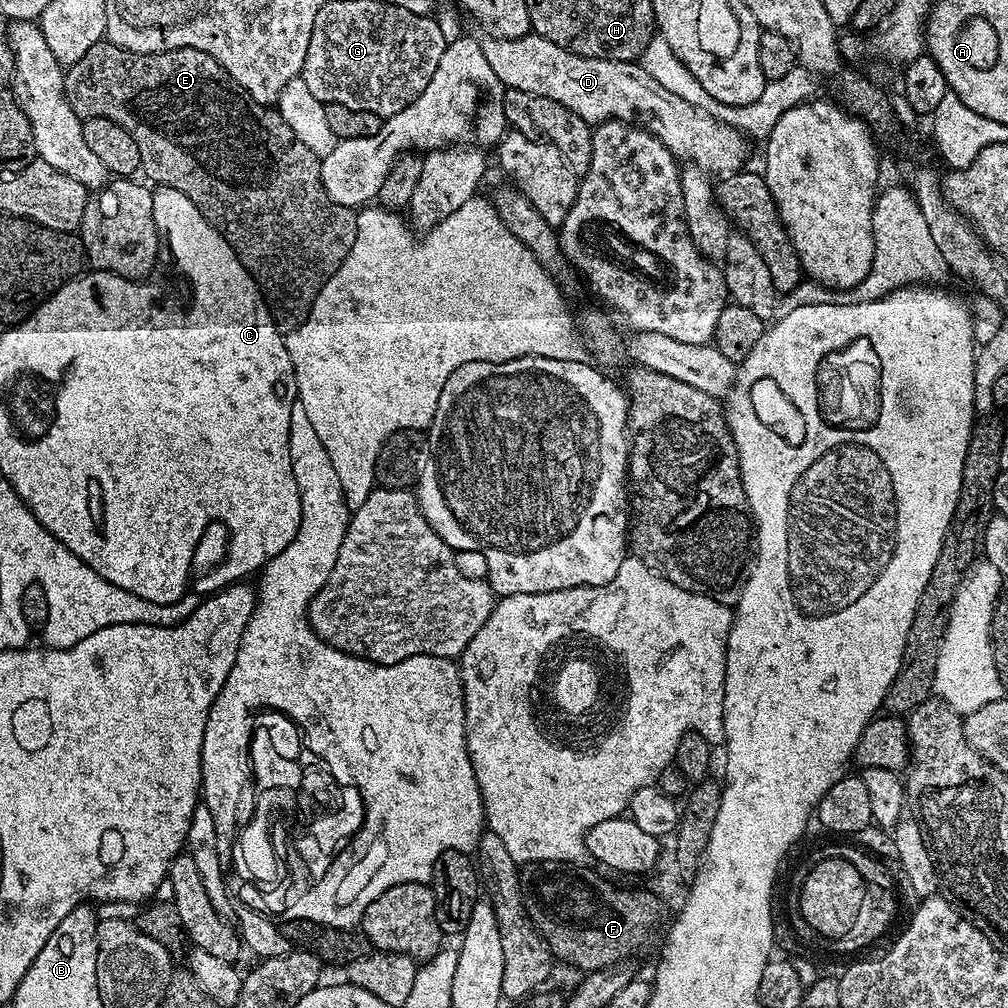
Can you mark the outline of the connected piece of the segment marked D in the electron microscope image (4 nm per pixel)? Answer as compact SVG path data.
M535 34L517 40L488 38L483 45L486 62L490 62L505 89L554 98L554 102L562 102L566 110L574 110L574 114L590 126L603 124L606 120L639 121L659 138L677 161L687 162L709 174L736 172L748 156L750 140L745 133L715 120L709 112L690 106L690 102L678 98L678 94L670 94L670 90L658 86L639 63L586 58L562 50L562 46L554 46L554 42Z

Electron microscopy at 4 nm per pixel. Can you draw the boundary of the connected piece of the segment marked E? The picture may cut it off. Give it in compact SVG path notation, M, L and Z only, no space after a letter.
M102 39L78 62L74 62L64 74L64 97L70 102L74 114L80 117L81 121L90 118L110 118L110 122L118 122L138 142L138 154L140 155L140 167L143 175L148 175L153 180L153 185L162 188L173 188L182 190L198 206L198 210L204 217L212 223L230 242L234 254L238 254L241 268L248 271L251 283L255 284L262 298L268 307L268 313L276 324L276 329L281 334L287 334L302 326L302 322L310 314L312 303L316 301L317 294L322 290L322 286L330 277L342 266L346 254L350 254L350 246L354 246L356 237L356 212L346 206L338 206L330 200L323 188L320 186L320 162L321 157L315 156L300 139L298 133L290 130L290 126L280 117L279 111L275 107L260 104L230 74L226 74L224 67L210 54L202 50L193 48L176 48L173 52L128 52L124 48L119 48L108 43L107 39Z

